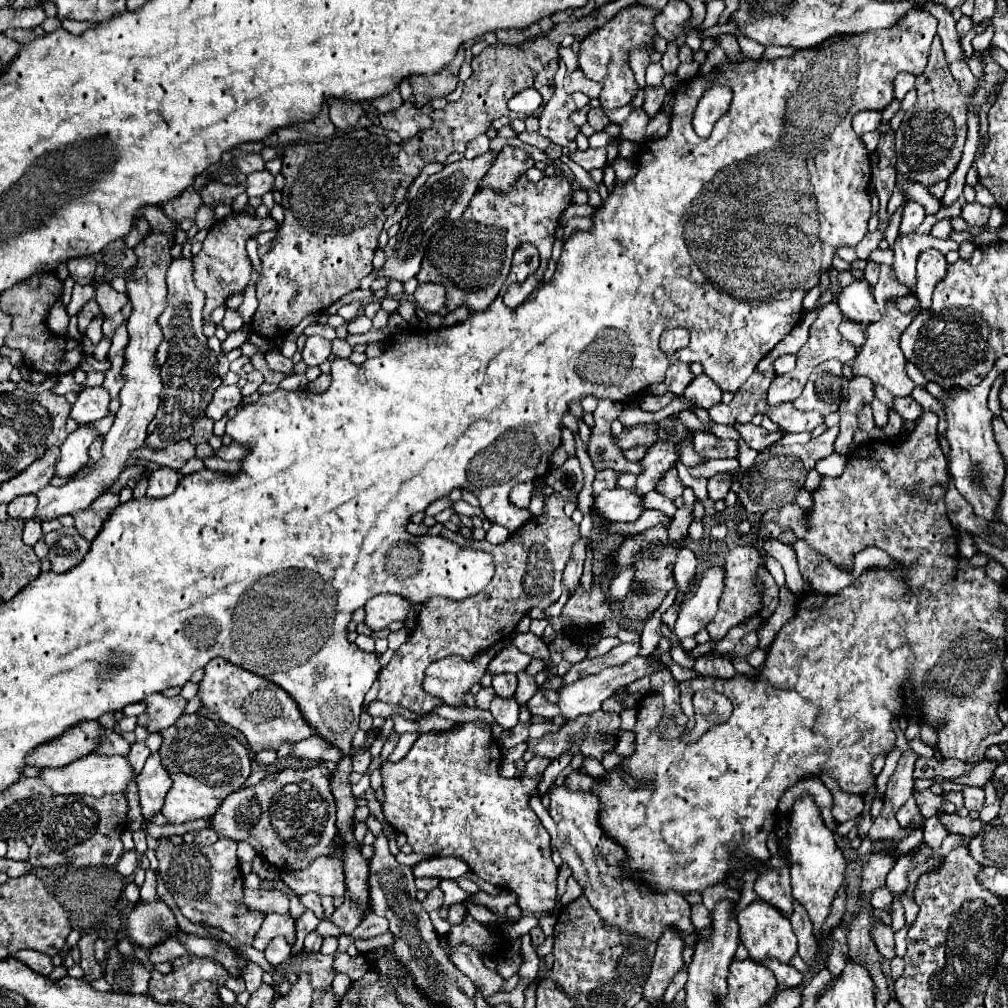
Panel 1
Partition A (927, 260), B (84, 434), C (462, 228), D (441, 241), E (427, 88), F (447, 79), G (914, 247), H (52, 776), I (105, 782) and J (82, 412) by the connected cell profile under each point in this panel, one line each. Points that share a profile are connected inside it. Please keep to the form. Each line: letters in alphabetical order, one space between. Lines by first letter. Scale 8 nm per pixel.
A
B
C D
E F
G
H I
J

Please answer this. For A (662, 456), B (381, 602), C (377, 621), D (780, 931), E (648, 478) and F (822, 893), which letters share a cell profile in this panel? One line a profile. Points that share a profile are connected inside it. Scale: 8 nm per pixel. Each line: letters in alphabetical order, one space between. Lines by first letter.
A E
B C
D
F

